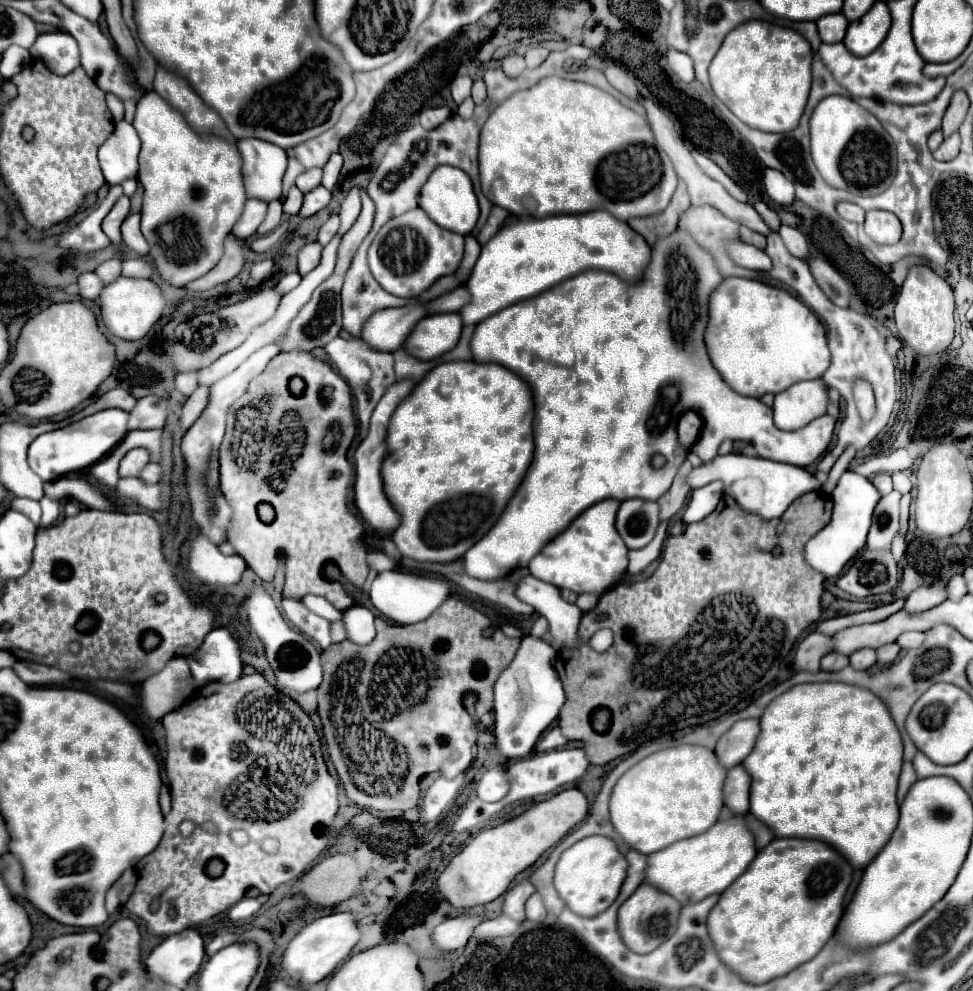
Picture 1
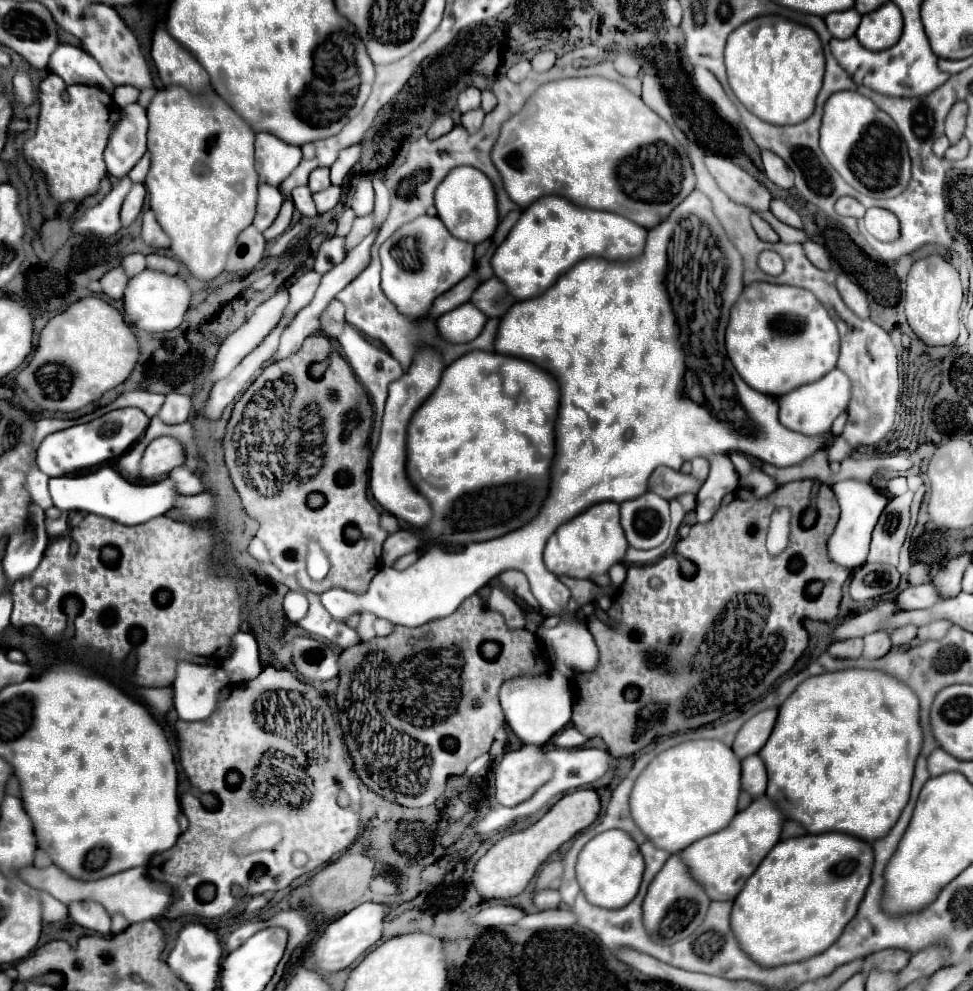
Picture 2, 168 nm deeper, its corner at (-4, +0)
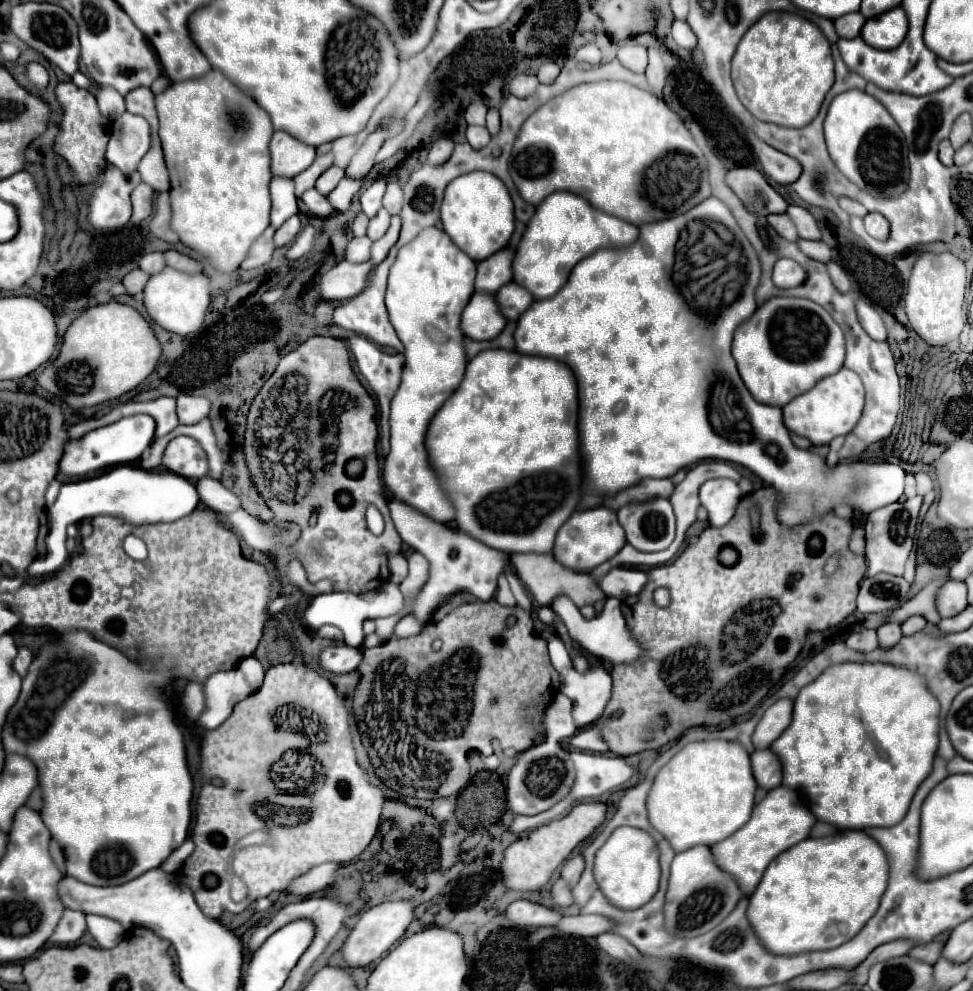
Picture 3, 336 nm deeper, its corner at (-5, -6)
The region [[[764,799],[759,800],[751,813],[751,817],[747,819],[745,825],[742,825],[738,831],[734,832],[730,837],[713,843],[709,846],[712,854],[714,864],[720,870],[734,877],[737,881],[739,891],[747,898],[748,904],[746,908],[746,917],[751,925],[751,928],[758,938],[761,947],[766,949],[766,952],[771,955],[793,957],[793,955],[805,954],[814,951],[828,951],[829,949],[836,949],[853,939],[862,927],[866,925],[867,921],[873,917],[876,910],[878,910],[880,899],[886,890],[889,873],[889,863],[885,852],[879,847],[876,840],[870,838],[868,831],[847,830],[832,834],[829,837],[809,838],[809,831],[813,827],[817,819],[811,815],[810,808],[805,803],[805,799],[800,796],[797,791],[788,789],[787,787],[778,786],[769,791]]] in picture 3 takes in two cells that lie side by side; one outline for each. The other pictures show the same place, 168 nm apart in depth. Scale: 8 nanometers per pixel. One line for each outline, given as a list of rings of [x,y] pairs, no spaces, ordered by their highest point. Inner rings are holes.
[[[778,786],[765,796],[753,806],[751,817],[745,825],[727,839],[709,846],[714,864],[734,877],[744,897],[750,896],[756,890],[768,864],[795,843],[809,838],[809,831],[817,822],[805,799],[797,791]]]
[[[847,830],[832,834],[829,837],[821,838],[806,838],[800,841],[800,843],[795,843],[790,849],[780,853],[774,860],[772,860],[767,869],[764,871],[762,880],[756,886],[756,890],[747,896],[747,908],[746,917],[751,925],[751,928],[758,938],[761,947],[766,949],[766,952],[771,953],[771,955],[793,957],[793,955],[805,954],[814,951],[828,951],[829,949],[836,949],[853,939],[862,927],[866,925],[867,921],[873,917],[876,910],[878,910],[880,899],[886,890],[888,882],[889,873],[889,863],[886,858],[885,852],[879,847],[879,843],[876,840],[870,838],[868,831],[855,831]]]

